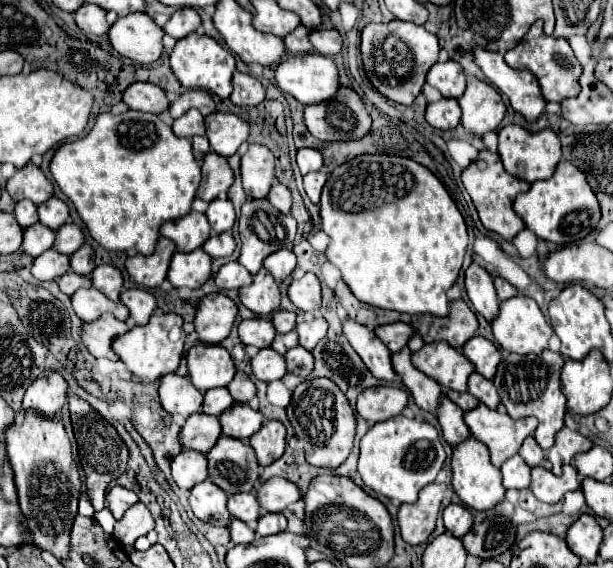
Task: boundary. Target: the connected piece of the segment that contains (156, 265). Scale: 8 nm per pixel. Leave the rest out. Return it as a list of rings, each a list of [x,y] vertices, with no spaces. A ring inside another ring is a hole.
[[[160,238],[156,244],[154,254],[150,256],[130,256],[126,260],[126,270],[128,276],[144,288],[156,288],[162,284],[162,280],[166,278],[168,266],[170,266],[170,258],[176,252],[176,246],[172,240],[168,238]]]

